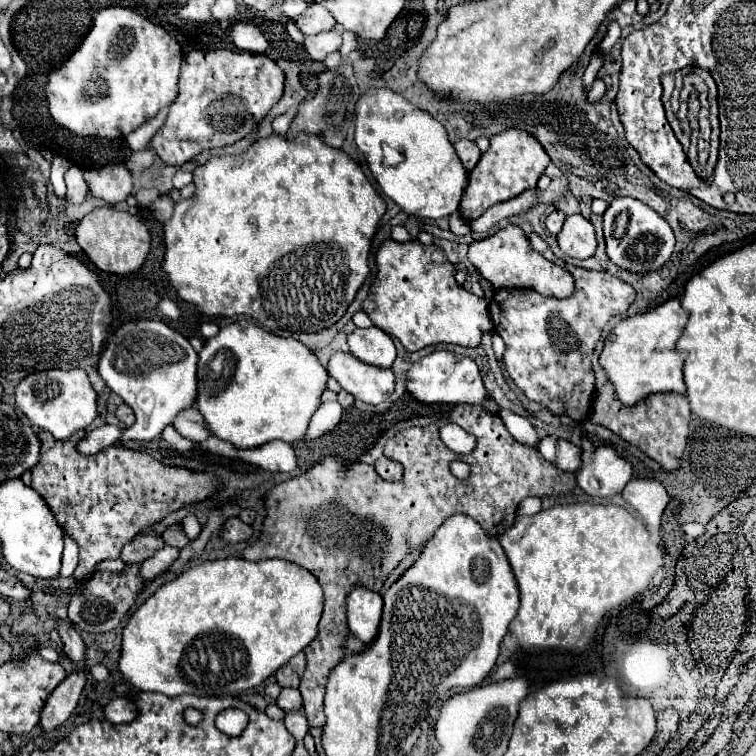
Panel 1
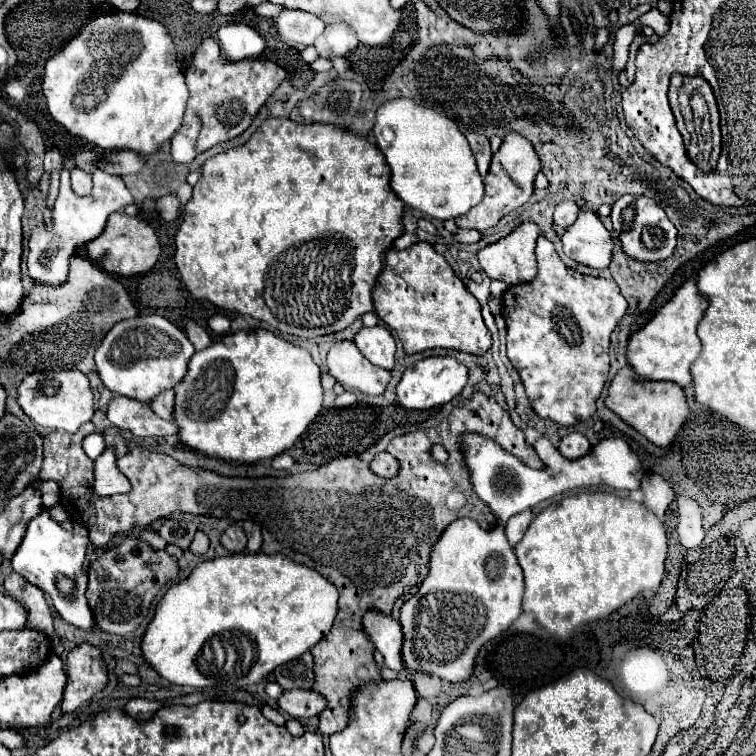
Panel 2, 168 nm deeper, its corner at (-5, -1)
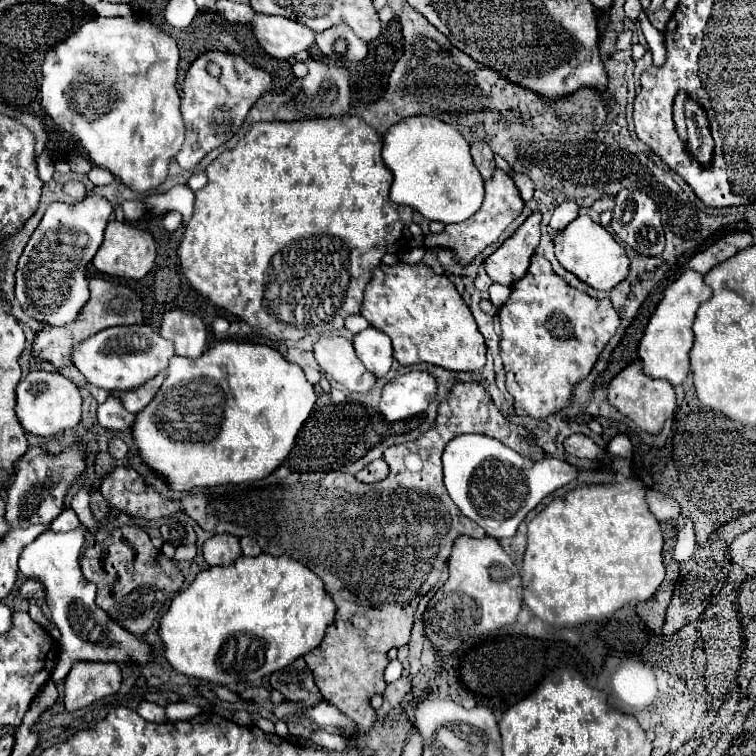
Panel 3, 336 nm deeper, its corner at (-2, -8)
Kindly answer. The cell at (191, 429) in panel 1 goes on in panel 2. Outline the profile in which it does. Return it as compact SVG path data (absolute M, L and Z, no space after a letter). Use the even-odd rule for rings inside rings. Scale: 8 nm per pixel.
M162 392L160 396L156 396L156 400L148 402L150 408L164 420L172 420L172 406L174 406L174 392Z

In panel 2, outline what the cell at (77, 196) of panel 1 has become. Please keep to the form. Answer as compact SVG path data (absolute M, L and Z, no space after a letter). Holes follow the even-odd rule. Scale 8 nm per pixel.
M75 167L70 172L71 188L79 196L87 196L92 190L92 176L90 176L90 182L84 180L88 174L83 170L80 170L78 167ZM84 184L90 184L88 188L84 188Z

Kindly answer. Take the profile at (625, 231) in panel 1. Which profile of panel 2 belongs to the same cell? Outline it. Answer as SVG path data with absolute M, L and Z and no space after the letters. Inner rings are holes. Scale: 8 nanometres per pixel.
M624 194L616 200L612 206L612 224L618 230L620 242L624 246L624 252L636 260L644 262L660 262L672 256L674 246L676 246L676 228L664 214L664 210L650 198L646 196L634 196L634 194Z

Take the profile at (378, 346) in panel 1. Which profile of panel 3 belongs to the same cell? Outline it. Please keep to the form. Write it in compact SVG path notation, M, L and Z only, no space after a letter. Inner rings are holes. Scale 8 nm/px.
M367 327L365 331L355 335L353 347L361 363L373 375L383 377L389 373L393 365L393 349L391 349L391 339L383 331L377 331L375 327Z

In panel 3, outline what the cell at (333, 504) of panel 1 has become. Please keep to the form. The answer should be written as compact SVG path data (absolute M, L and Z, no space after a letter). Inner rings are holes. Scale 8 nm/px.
M457 383L447 401L441 401L439 415L435 427L423 433L417 441L391 445L385 449L385 461L391 465L391 473L387 479L379 483L363 483L355 479L351 473L333 471L325 479L317 483L297 483L297 485L275 485L263 489L247 489L233 491L223 495L207 495L195 493L187 495L181 501L165 499L157 493L133 467L121 465L115 467L105 479L101 487L101 495L109 503L111 511L107 513L107 521L115 521L115 511L139 517L139 519L161 519L171 513L183 511L191 519L195 519L205 531L213 533L231 533L237 537L251 537L259 543L263 553L269 555L287 555L291 559L301 561L309 567L323 583L327 593L337 605L335 621L327 627L327 633L321 645L309 653L305 653L305 663L313 671L315 685L319 687L323 699L335 705L345 717L355 723L355 735L363 735L373 729L377 721L377 711L371 707L371 697L385 691L383 671L387 667L387 651L391 647L401 647L409 643L413 613L421 601L421 597L439 581L447 557L451 553L451 545L459 535L483 537L485 531L461 515L459 507L449 499L449 493L443 485L443 467L441 455L447 445L457 435L463 433L485 433L513 451L521 453L525 459L539 461L543 449L533 445L531 435L513 423L509 423L499 409L493 405L491 395L477 383Z

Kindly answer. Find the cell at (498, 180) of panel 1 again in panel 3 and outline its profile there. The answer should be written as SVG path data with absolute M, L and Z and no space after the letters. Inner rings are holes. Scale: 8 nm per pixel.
M497 169L493 173L493 177L489 181L485 181L485 201L483 201L481 209L473 217L469 217L469 221L463 221L457 225L445 225L443 233L427 235L425 245L427 247L451 247L455 251L455 255L461 259L461 263L469 263L487 245L497 241L497 237L509 227L509 223L519 217L523 207L525 207L525 203L519 195L513 175L505 173L503 169Z

